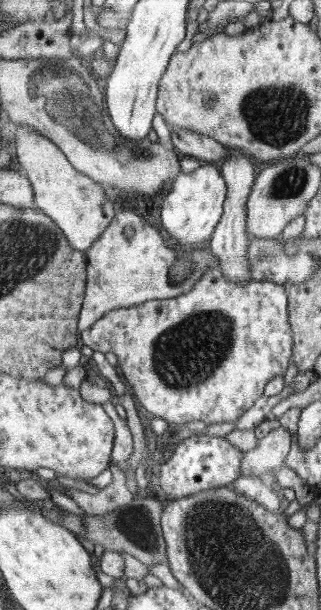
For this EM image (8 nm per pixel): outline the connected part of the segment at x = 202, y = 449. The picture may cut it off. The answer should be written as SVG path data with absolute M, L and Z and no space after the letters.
M200 434L192 435L177 444L173 455L162 461L158 481L161 488L160 496L166 501L178 500L201 491L213 490L231 484L242 472L242 452L227 442L224 437Z

